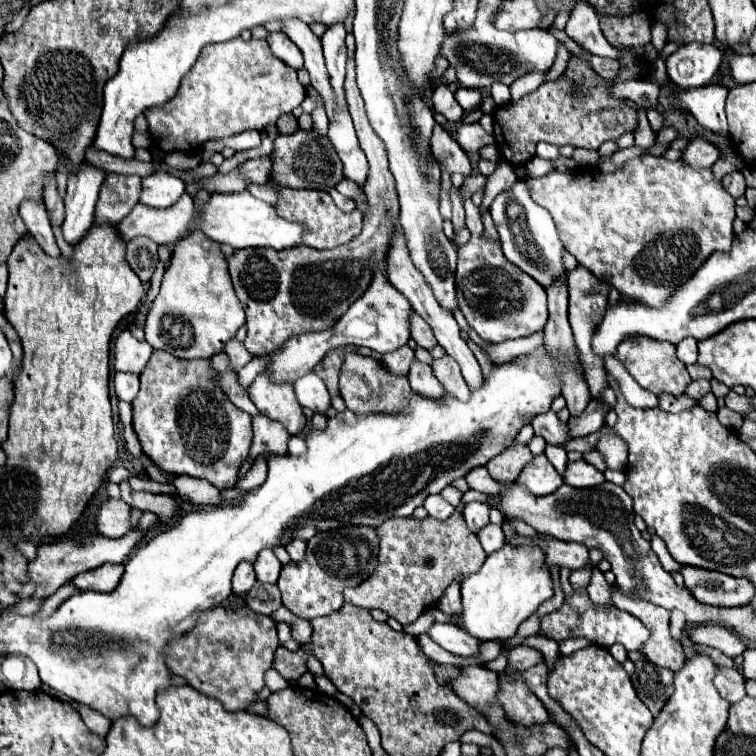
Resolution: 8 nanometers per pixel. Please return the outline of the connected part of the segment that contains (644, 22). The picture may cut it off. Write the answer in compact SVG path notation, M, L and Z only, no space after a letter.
M635 12L633 16L621 18L601 18L601 30L609 44L613 46L649 46L651 28L645 12Z

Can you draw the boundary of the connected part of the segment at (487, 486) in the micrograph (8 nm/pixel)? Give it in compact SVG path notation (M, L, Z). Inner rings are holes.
M485 468L471 470L465 480L469 482L469 486L473 490L479 490L479 492L485 492L485 494L503 494L505 486L509 484L509 482L497 482L497 480L489 478L489 474L487 474Z

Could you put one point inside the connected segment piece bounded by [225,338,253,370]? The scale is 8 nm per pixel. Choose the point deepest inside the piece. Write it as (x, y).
(236, 350)

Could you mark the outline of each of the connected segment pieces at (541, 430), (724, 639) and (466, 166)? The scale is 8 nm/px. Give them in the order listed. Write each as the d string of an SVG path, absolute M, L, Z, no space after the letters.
M549 410L549 412L545 412L545 414L539 414L537 418L533 418L531 426L533 426L535 434L537 434L537 436L543 436L549 444L563 446L565 442L571 440L567 424L561 422L553 410Z
M701 624L695 628L689 628L689 636L693 642L717 648L725 656L731 656L731 658L741 656L747 650L745 642L735 632L731 632L725 626L717 626L717 624Z
M435 124L431 144L433 144L433 156L437 158L437 162L441 162L441 168L445 172L449 174L459 172L463 176L471 174L469 156L461 150L461 146L457 146L452 135L441 124Z

